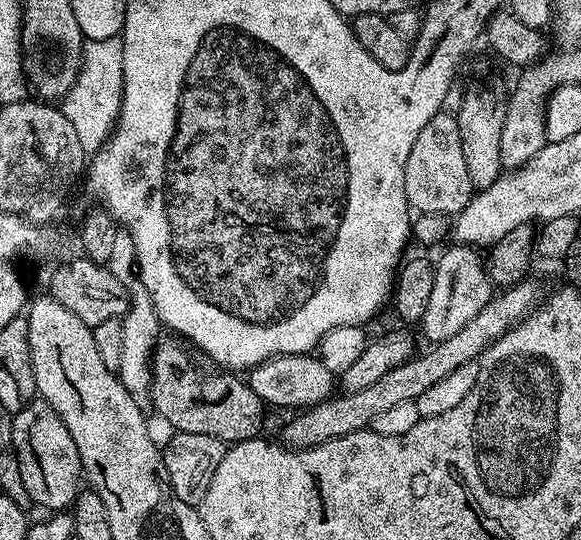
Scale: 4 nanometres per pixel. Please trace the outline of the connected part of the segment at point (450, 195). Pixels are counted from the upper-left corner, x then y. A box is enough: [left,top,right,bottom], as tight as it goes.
[404,109,476,215]

